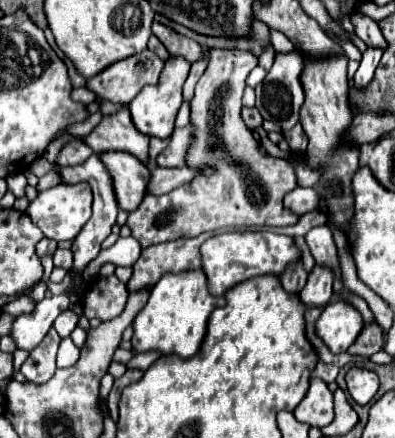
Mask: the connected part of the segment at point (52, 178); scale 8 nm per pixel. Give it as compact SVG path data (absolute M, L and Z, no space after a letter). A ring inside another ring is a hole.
M54 164L53 169L49 173L39 178L39 182L36 185L38 193L60 184L59 169L60 166Z

